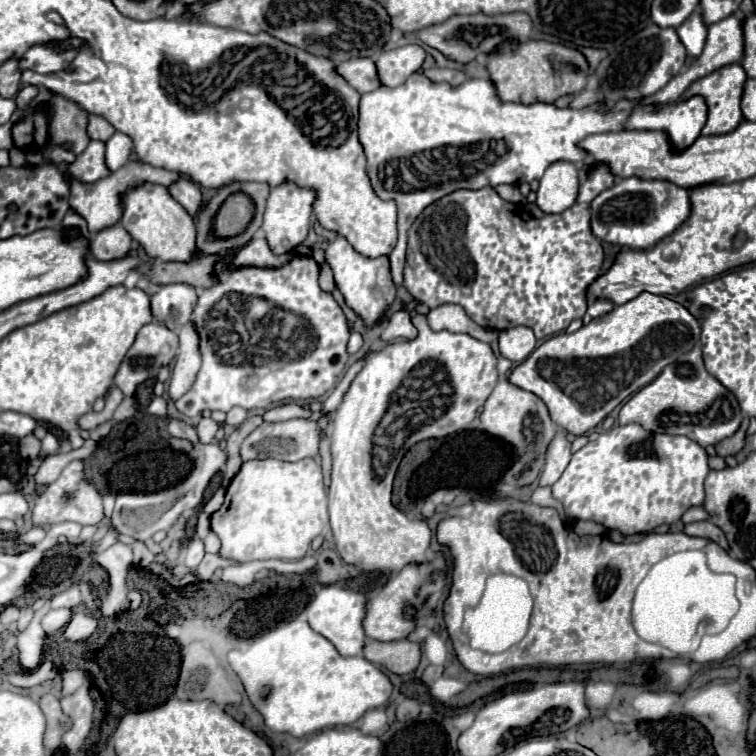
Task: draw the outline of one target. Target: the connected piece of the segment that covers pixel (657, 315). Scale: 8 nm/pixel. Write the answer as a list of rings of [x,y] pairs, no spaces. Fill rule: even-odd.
[[[640,293],[576,333],[546,339],[510,371],[508,381],[540,397],[552,421],[578,437],[600,425],[622,401],[654,381],[666,365],[694,349],[698,341],[698,319],[682,303],[666,295]]]

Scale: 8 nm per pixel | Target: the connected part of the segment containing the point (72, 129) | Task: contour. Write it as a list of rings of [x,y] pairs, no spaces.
[[[54,95],[50,101],[50,119],[48,119],[48,133],[56,145],[68,141],[72,143],[72,153],[84,153],[86,145],[90,143],[86,135],[88,113],[82,111],[74,101]]]

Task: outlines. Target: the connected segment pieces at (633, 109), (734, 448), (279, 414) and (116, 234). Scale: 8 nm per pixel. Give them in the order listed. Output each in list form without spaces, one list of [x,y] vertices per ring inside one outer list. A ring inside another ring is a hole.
[[[414,73],[412,77],[408,77],[402,85],[390,89],[390,87],[378,87],[376,91],[370,91],[370,93],[362,93],[362,101],[360,101],[360,117],[358,117],[358,139],[362,141],[362,147],[364,147],[364,153],[366,153],[366,173],[372,181],[372,187],[374,187],[374,193],[380,197],[380,199],[392,199],[396,201],[396,207],[398,207],[398,243],[394,247],[394,251],[388,255],[390,259],[390,269],[392,269],[392,277],[394,277],[394,283],[400,287],[402,285],[402,269],[404,269],[404,255],[406,255],[406,231],[410,229],[410,225],[416,221],[416,217],[434,201],[438,201],[440,197],[456,191],[456,189],[482,189],[482,187],[494,187],[494,185],[500,185],[500,183],[512,183],[512,185],[518,185],[518,183],[524,183],[524,181],[534,181],[534,179],[540,179],[544,175],[544,171],[548,169],[548,165],[556,163],[556,161],[570,161],[570,163],[582,163],[588,155],[578,149],[576,145],[586,137],[586,135],[592,135],[592,133],[606,133],[606,131],[622,131],[622,129],[662,129],[670,135],[670,141],[676,149],[684,149],[688,145],[694,143],[694,139],[700,135],[700,129],[704,127],[706,123],[706,103],[702,97],[692,97],[688,101],[678,101],[674,105],[668,105],[664,107],[662,111],[654,111],[654,107],[636,107],[636,101],[618,101],[614,103],[612,107],[606,107],[600,103],[594,103],[590,107],[584,107],[584,109],[556,109],[554,105],[546,105],[546,103],[532,103],[532,105],[522,105],[522,103],[506,103],[506,101],[500,101],[496,89],[494,89],[494,83],[486,81],[486,79],[468,79],[464,81],[462,85],[458,87],[450,87],[448,83],[432,83],[428,77],[424,77],[422,73]]]
[[[744,425],[742,429],[738,429],[732,437],[720,441],[720,443],[716,445],[716,453],[718,453],[720,457],[728,457],[728,455],[740,453],[742,447],[744,447],[744,433],[746,433],[746,425]]]
[[[286,403],[286,405],[278,405],[272,407],[264,413],[264,421],[268,423],[276,423],[276,421],[288,421],[288,419],[296,419],[296,417],[310,417],[312,411],[308,407],[302,407],[298,403]]]
[[[114,225],[114,227],[100,231],[98,237],[92,239],[90,251],[92,251],[92,257],[98,261],[114,261],[118,257],[126,257],[126,253],[134,249],[132,245],[134,241],[130,233],[126,233],[122,225]]]

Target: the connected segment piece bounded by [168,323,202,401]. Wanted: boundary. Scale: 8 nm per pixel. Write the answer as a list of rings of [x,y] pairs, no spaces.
[[[192,323],[184,325],[180,331],[180,347],[174,363],[174,371],[170,377],[170,387],[168,395],[172,401],[178,401],[190,385],[194,385],[194,377],[198,375],[200,369],[200,351],[198,351],[198,333]]]

